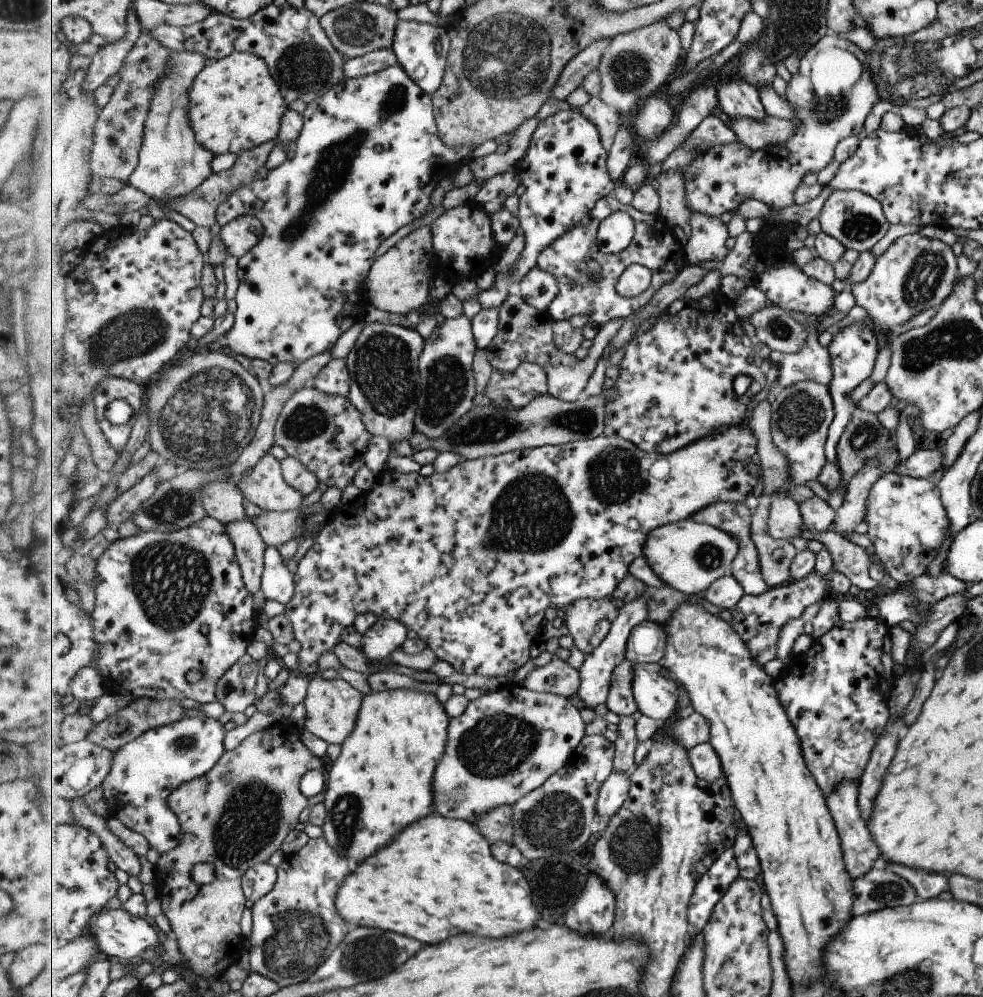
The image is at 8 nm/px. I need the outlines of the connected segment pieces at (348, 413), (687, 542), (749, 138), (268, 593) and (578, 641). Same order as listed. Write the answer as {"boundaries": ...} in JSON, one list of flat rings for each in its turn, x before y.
{"boundaries":[[[315,385,293,394,276,424,275,443,282,446,289,457,300,460,329,487,345,490,365,463,365,452,371,442,371,432,363,422,363,414,348,396,328,395]],[[691,518,665,524,651,532,645,542,643,554,661,580,675,590,692,596,706,592,716,580,731,575,733,560,737,558,739,548,737,538,733,538,728,532]],[[728,116,729,128,737,134,739,142,751,150,757,150,767,146,785,142,797,131,796,125,783,118,765,116,763,122,757,122,752,118,731,118]],[[268,546,265,556,265,570,262,576,262,592,266,599,276,600,287,606,295,596,294,573,287,568,278,547]],[[613,597,603,598,603,600,593,600,583,598,567,606,564,610,565,625,569,634,574,638,576,648,586,655,592,654,605,639,608,638,609,631,612,630,613,621,619,616,619,609,615,606]]]}

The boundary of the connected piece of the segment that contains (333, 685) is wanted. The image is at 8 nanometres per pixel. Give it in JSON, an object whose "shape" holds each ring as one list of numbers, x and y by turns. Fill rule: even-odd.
{"shape":[[320,674,311,677,304,700,305,728,327,744,342,745,352,735,359,719,363,694,343,678,325,679]]}

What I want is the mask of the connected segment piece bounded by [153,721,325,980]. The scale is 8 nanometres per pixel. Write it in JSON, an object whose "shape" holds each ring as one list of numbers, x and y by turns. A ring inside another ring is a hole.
{"shape":[[280,722,265,730,252,734,237,748,226,750,221,760,205,776,182,784,173,796,169,796,169,806,177,813,181,823,181,844,171,852,160,855,153,868,153,886,161,900,162,913,172,927,171,933,179,941,179,950,185,956,189,968,195,974,214,979,224,976,228,968,235,965,245,948,241,918,245,912,247,897,244,893,243,878,250,868,259,862,266,863,281,849,289,832,299,822,305,808,325,802,325,791,307,798,301,792,301,781,309,770,325,771,323,758,315,756,303,742,301,730,290,722],[199,862,209,862,215,866,215,882,199,886,193,882,193,866]]}

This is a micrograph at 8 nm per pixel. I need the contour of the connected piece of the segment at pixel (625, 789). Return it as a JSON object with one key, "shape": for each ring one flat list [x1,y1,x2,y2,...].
{"shape":[[614,772,601,787,597,800,598,816,612,817,625,804,631,790,630,773]]}

